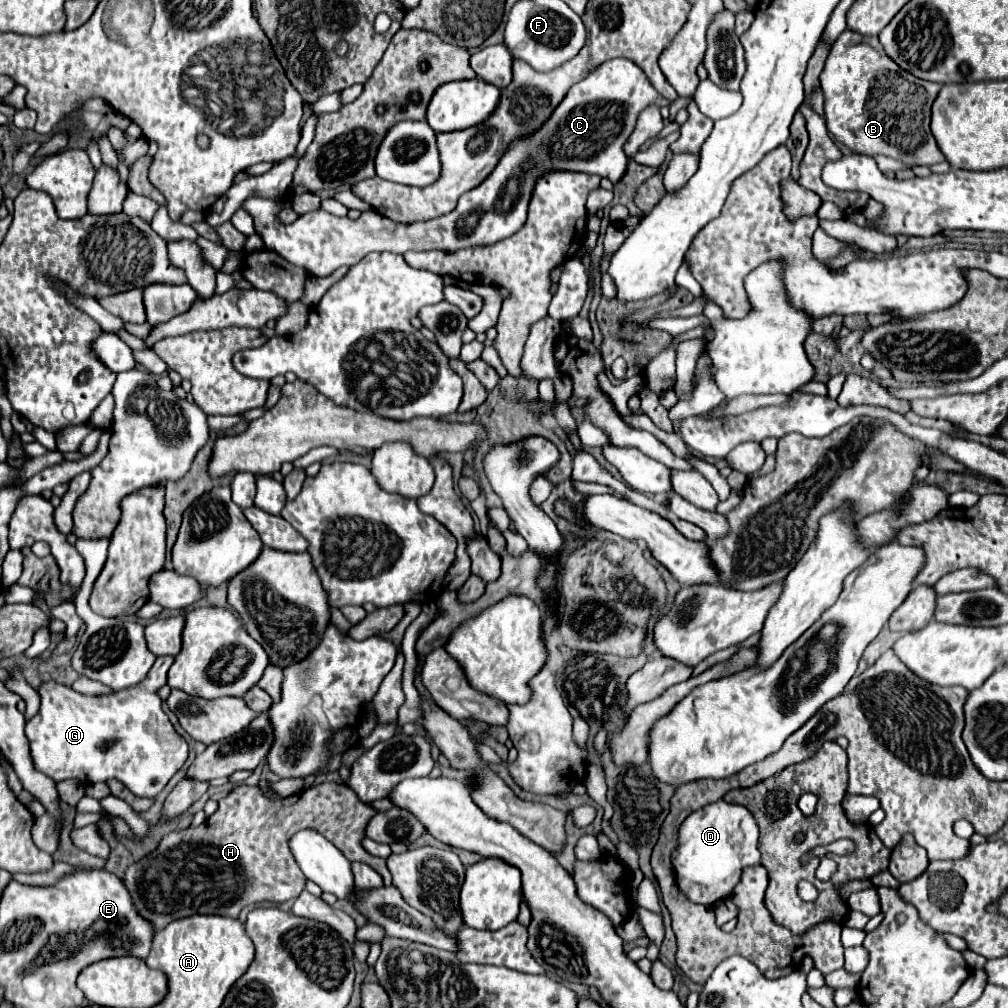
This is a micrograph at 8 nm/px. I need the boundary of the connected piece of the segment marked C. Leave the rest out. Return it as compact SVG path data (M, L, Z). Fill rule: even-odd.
M614 58L600 64L594 72L590 72L590 76L570 88L552 118L534 136L512 142L512 148L508 148L494 172L480 186L462 194L458 206L450 214L428 222L396 224L394 220L380 216L376 210L362 212L358 220L338 218L324 210L314 210L300 216L292 224L280 224L276 220L278 202L274 200L248 198L244 208L254 216L256 232L262 234L266 248L304 268L310 276L330 276L342 266L358 264L370 252L456 252L496 244L524 226L528 200L540 172L556 168L598 174L610 178L614 184L622 180L628 168L624 144L634 132L640 112L650 104L662 106L662 102L664 98L634 62Z

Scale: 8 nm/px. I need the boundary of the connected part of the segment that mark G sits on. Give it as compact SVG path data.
M158 656L144 682L104 696L84 696L58 682L44 682L38 690L42 698L40 712L26 722L26 736L36 768L56 782L76 778L80 782L94 784L116 778L122 784L126 784L136 796L154 798L188 758L186 740L174 730L174 726L162 710L162 700L158 698L158 694L154 694L160 686L166 684L166 672L172 666L172 662L172 656Z

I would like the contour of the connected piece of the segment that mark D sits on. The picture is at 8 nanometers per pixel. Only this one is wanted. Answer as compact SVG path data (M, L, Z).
M724 800L712 802L696 812L692 812L682 826L678 828L678 848L672 852L672 866L676 872L676 884L688 900L704 906L714 906L714 902L720 902L728 898L734 890L734 886L742 878L742 870L748 866L760 864L760 852L758 852L758 826L754 816L748 812L748 808L740 804L728 804Z

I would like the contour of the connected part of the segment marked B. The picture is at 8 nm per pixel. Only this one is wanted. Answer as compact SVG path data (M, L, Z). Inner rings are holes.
M844 30L832 44L820 74L820 86L824 92L828 130L852 152L864 156L882 154L910 166L944 162L944 154L930 132L930 108L942 86L904 72L890 56L886 56L876 36Z

